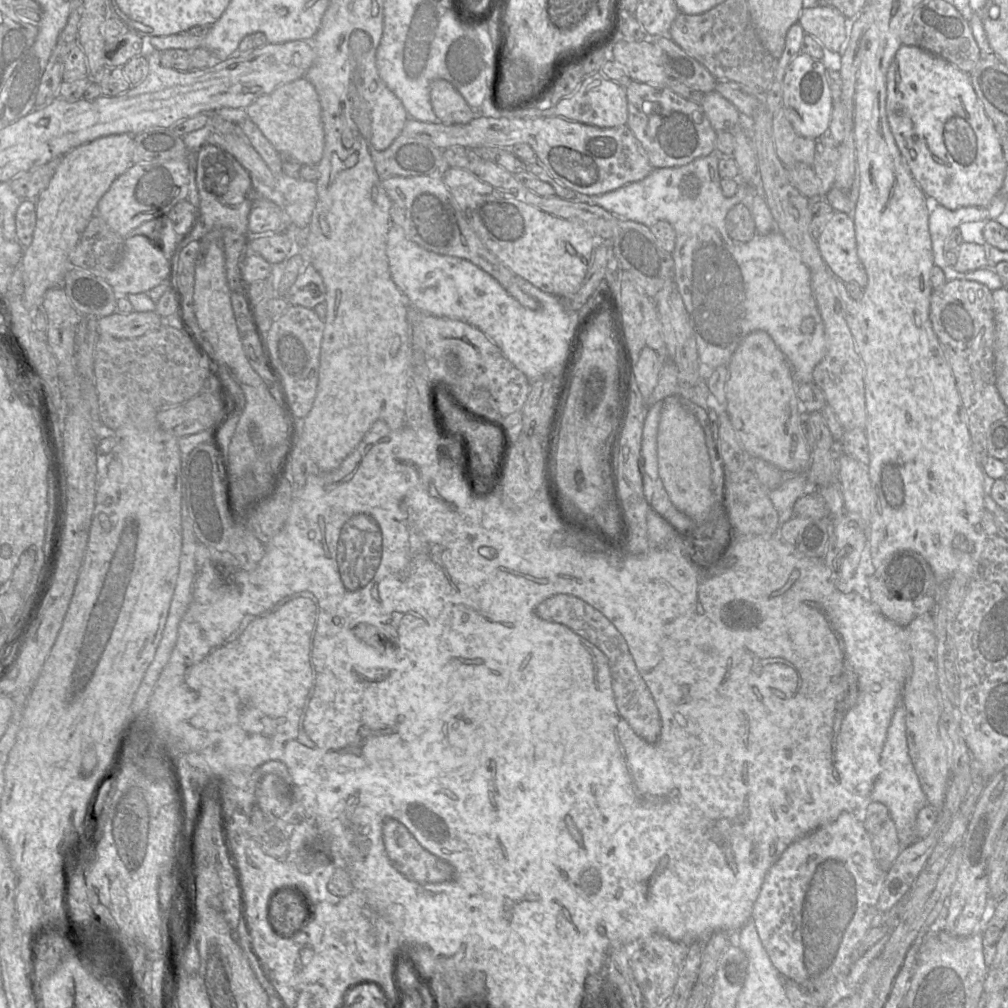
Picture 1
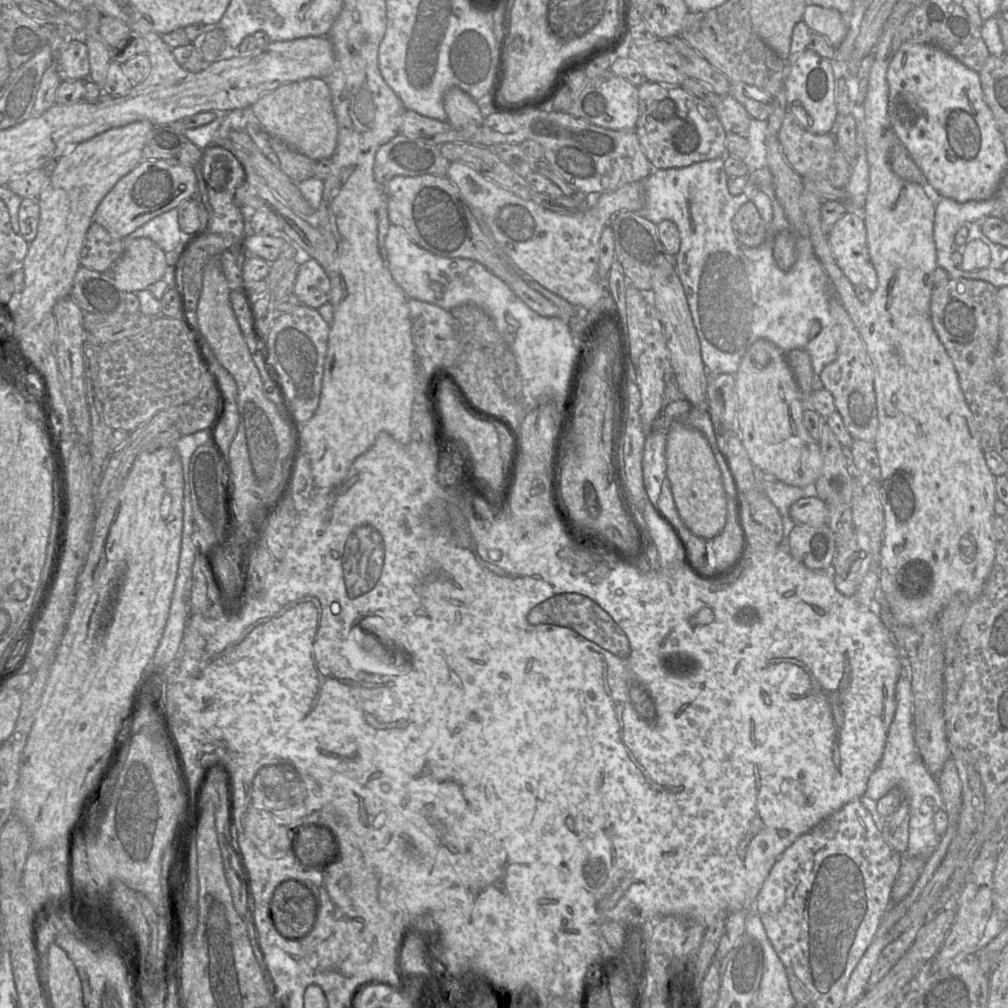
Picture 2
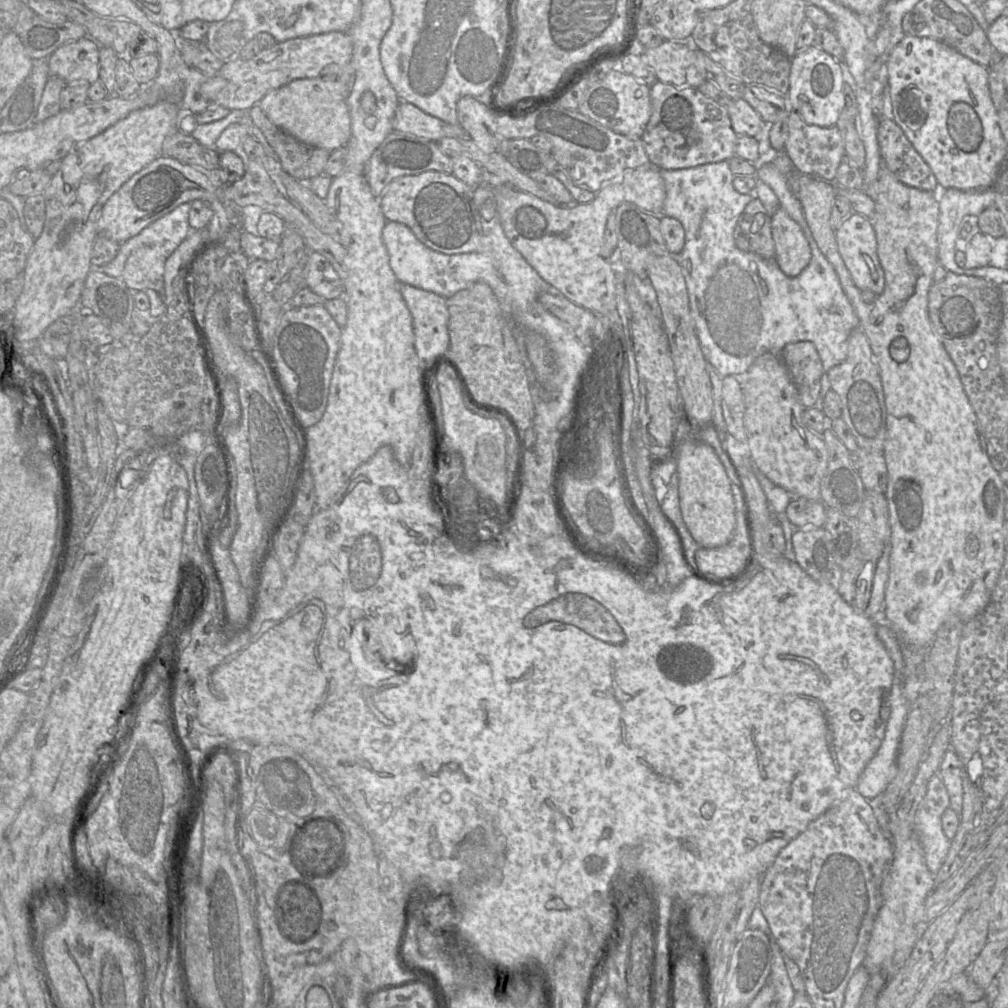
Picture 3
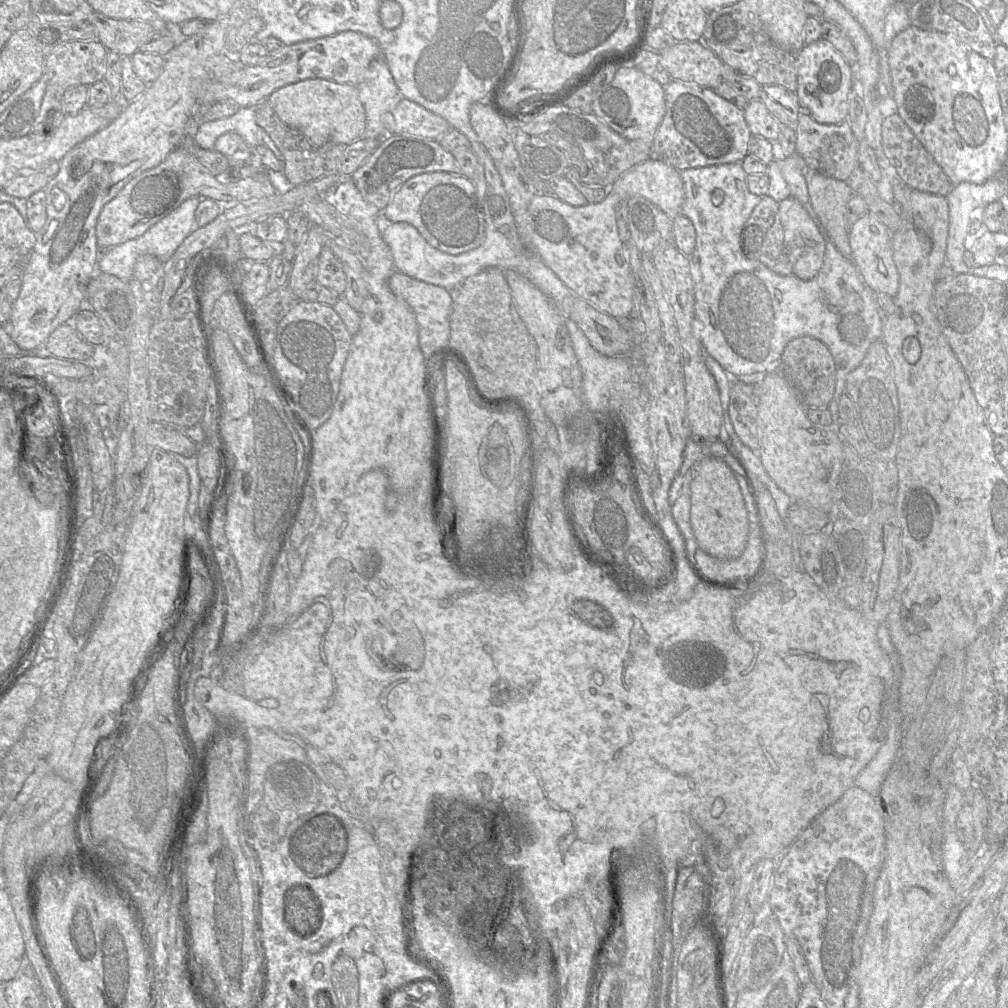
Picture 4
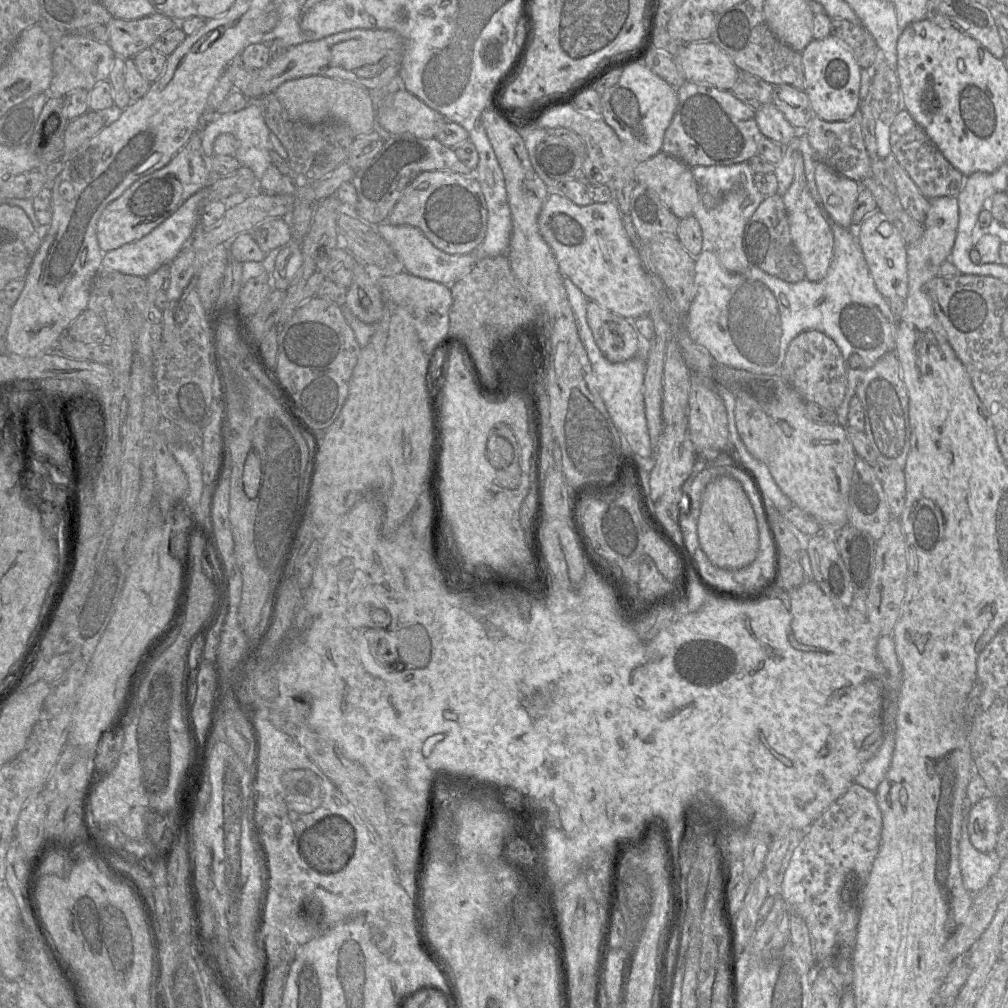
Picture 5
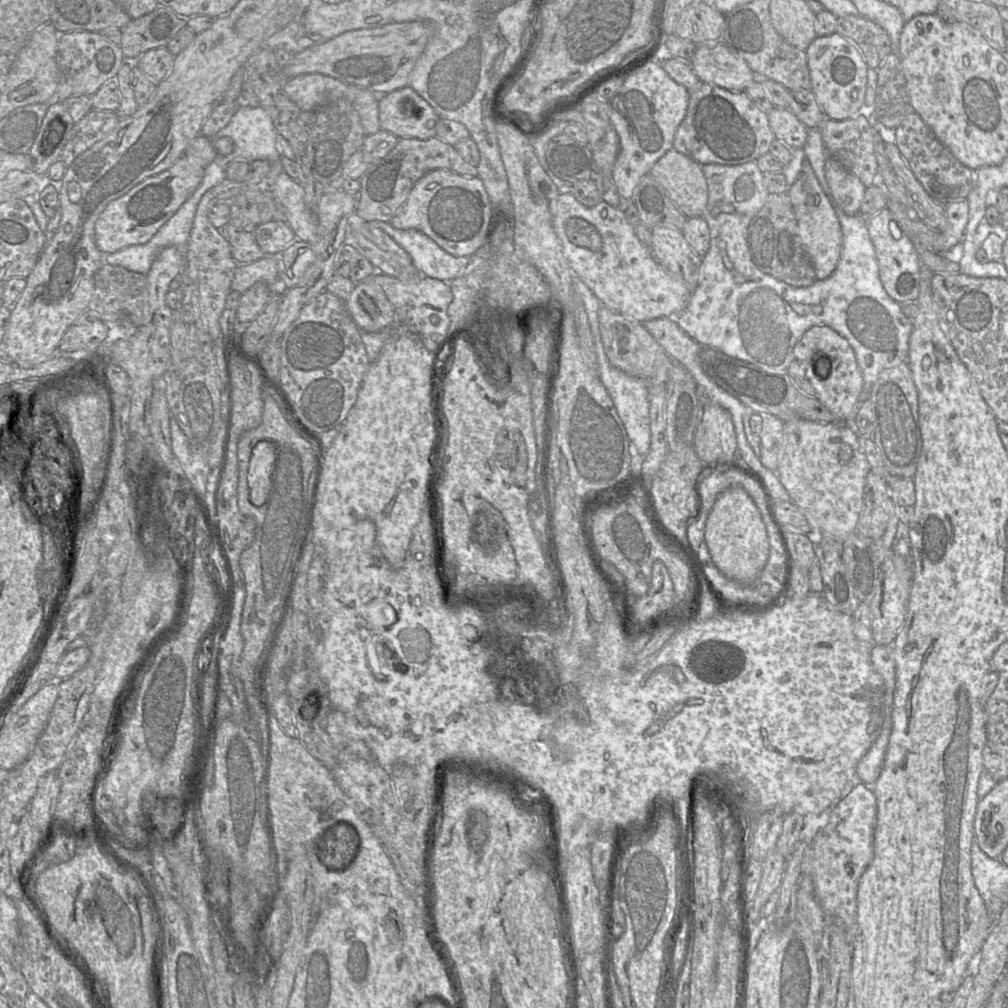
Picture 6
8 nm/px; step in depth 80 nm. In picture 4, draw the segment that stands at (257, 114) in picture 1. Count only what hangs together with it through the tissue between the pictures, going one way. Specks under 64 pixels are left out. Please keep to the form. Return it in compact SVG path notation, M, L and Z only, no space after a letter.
M310 78L277 89L267 100L285 124L301 132L315 146L327 142L348 145L363 138L366 112L359 99L357 85Z

